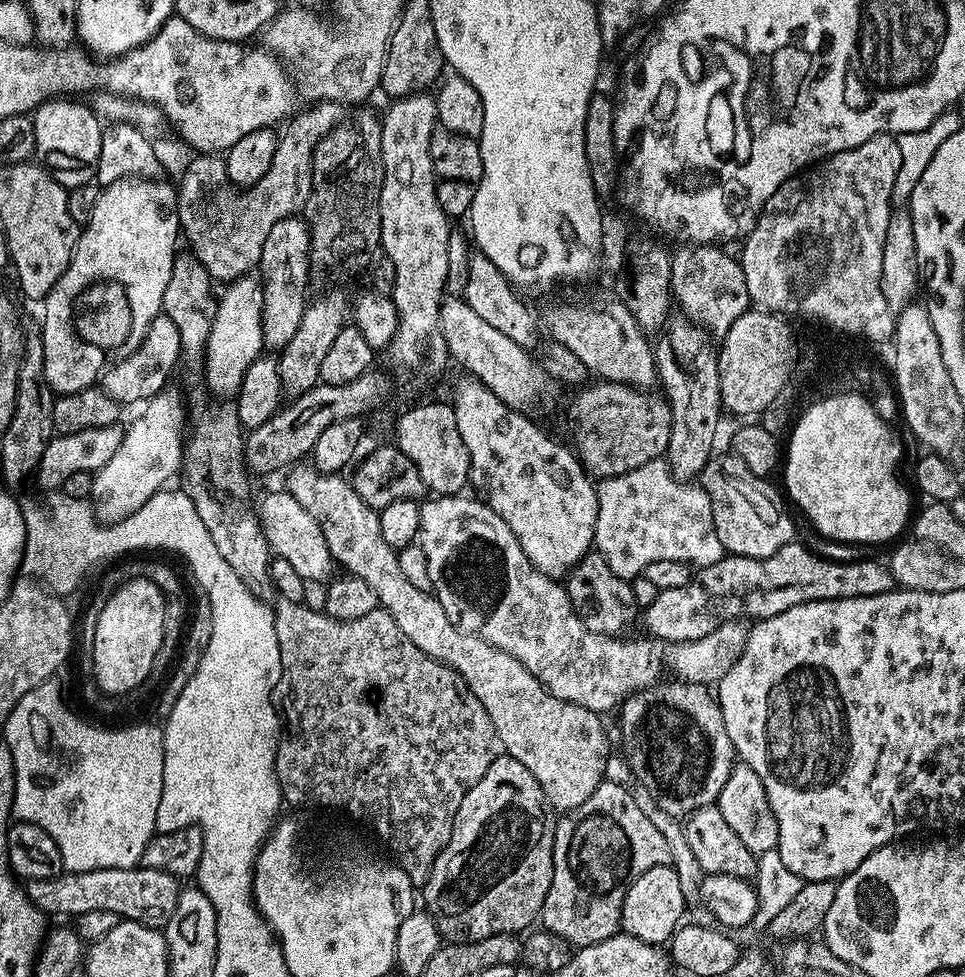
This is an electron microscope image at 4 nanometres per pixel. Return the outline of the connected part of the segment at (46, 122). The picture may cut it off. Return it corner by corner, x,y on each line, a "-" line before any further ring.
51,98
31,113
34,122
35,159
60,185
74,189
93,183
98,154
102,150
104,128
91,107
72,102
70,98

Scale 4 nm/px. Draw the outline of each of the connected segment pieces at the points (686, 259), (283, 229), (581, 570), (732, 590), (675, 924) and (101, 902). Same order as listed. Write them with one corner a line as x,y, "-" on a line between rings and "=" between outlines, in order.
692,244
691,246
680,246
677,252
671,253
672,258
672,299
678,305
679,311
687,316
692,323
704,329
713,341
719,342
742,318
744,312
749,311
750,301
746,290
746,274
742,270
739,259
735,255
727,256
725,249
711,244
=
296,216
274,222
274,226
270,226
270,234
266,234
266,246
262,246
258,265
258,275
262,281
262,334
265,349
285,348
290,338
294,338
294,330
298,330
306,303
304,291
308,288
310,277
308,255
311,249
308,226
=
589,551
587,556
583,556
572,571
566,577
566,587
568,597
574,606
574,610
583,620
584,625
592,632
597,632
603,636
616,636
632,619
637,619
638,609
634,602
632,585
621,576
615,576
606,562
606,558
599,552
=
793,542
782,546
777,553
764,560
726,554
714,562
714,566
699,569
686,586
678,586
675,590
660,590
654,602
643,609
642,620
644,616
644,628
648,631
645,633
649,637
677,644
706,638
710,630
718,630
718,626
731,620
740,620
744,616
752,616
753,621
765,620
774,614
782,614
782,610
790,610
790,606
842,598
870,598
874,594
891,592
896,587
896,579
887,563
879,564
876,560
827,560
824,556
815,556
799,542
=
667,863
662,866
650,866
650,870
636,877
626,890
626,898
622,902
620,927
623,935
638,938
643,944
664,946
671,941
685,919
684,908
686,901
681,883
672,865
=
103,868
85,872
65,871
49,880
29,880
28,900
37,910
52,916
77,918
92,910
112,911
120,920
133,920
151,928
162,928
177,908
180,884
171,872
160,868

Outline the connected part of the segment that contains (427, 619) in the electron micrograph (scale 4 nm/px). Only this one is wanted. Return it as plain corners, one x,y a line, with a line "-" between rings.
297,462
287,469
287,492
302,506
302,510
314,517
314,522
322,530
326,538
326,546
330,550
333,561
340,564
345,573
362,578
374,590
379,607
398,622
398,630
422,650
422,654
435,656
442,664
448,665
460,677
463,687
467,688
475,698
476,703
484,707
490,714
490,722
494,722
494,730
498,730
498,738
504,743
504,752
514,757
542,786
542,794
548,799
549,805
556,810
567,810
582,806
598,786
605,783
604,771
608,768
608,736
604,733
601,713
586,710
586,706
578,706
574,702
566,702
562,698
554,698
544,687
510,654
490,646
482,638
474,634
466,634
446,618
442,610
442,602
438,602
432,592
418,590
418,586
411,584
398,567
397,549
382,538
380,513
377,509
366,506
362,498
358,498
351,483
343,475
331,472
319,472
308,462

